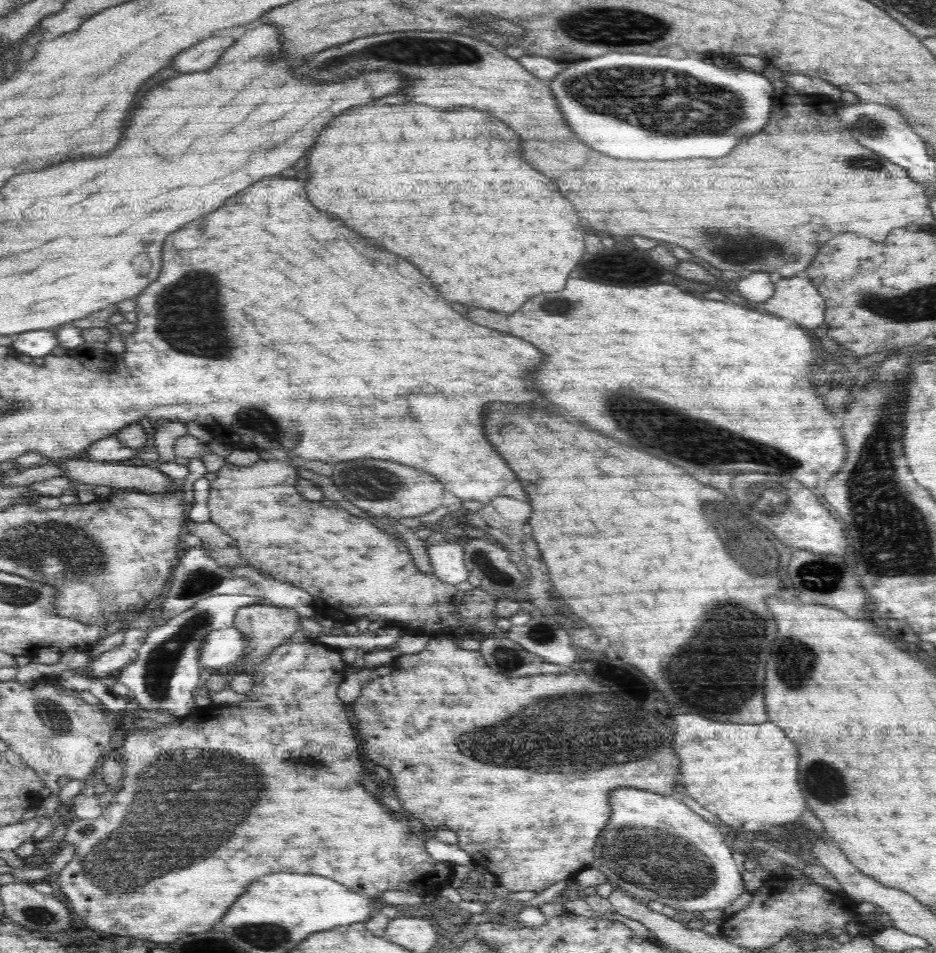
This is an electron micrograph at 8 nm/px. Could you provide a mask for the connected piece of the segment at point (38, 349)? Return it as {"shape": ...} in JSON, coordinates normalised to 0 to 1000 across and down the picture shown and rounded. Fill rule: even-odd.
{"shape":[[[32,346],[14,353],[13,364],[25,373],[47,375],[51,371],[66,370],[67,364],[56,346]]]}

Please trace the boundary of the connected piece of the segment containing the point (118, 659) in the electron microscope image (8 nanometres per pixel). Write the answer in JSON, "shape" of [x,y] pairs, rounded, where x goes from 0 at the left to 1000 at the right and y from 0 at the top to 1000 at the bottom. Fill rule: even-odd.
{"shape":[[[150,659],[134,660],[134,671],[125,679],[110,684],[98,693],[95,708],[98,711],[113,711],[122,705],[131,701],[134,697],[146,689],[146,682],[155,674],[157,664]]]}

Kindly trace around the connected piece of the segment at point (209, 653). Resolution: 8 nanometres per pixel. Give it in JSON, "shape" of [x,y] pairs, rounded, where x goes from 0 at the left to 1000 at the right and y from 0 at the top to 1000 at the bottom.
{"shape":[[[249,657],[228,661],[221,665],[215,678],[213,698],[217,703],[254,699],[263,679],[261,666]]]}

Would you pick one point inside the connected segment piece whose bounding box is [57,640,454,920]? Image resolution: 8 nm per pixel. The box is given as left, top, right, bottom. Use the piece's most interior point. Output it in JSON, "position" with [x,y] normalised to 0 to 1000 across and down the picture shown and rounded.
{"position":[183,837]}

